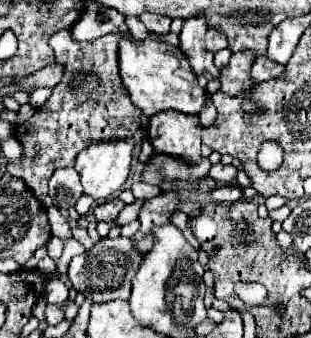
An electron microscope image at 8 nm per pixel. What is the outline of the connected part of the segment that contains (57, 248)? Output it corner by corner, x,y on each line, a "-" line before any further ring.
53,236
53,238
49,240
49,244
47,244
47,250
49,250
49,252
47,252
49,258
51,258
53,262
57,262
57,260
61,258
61,254
63,254
63,242

